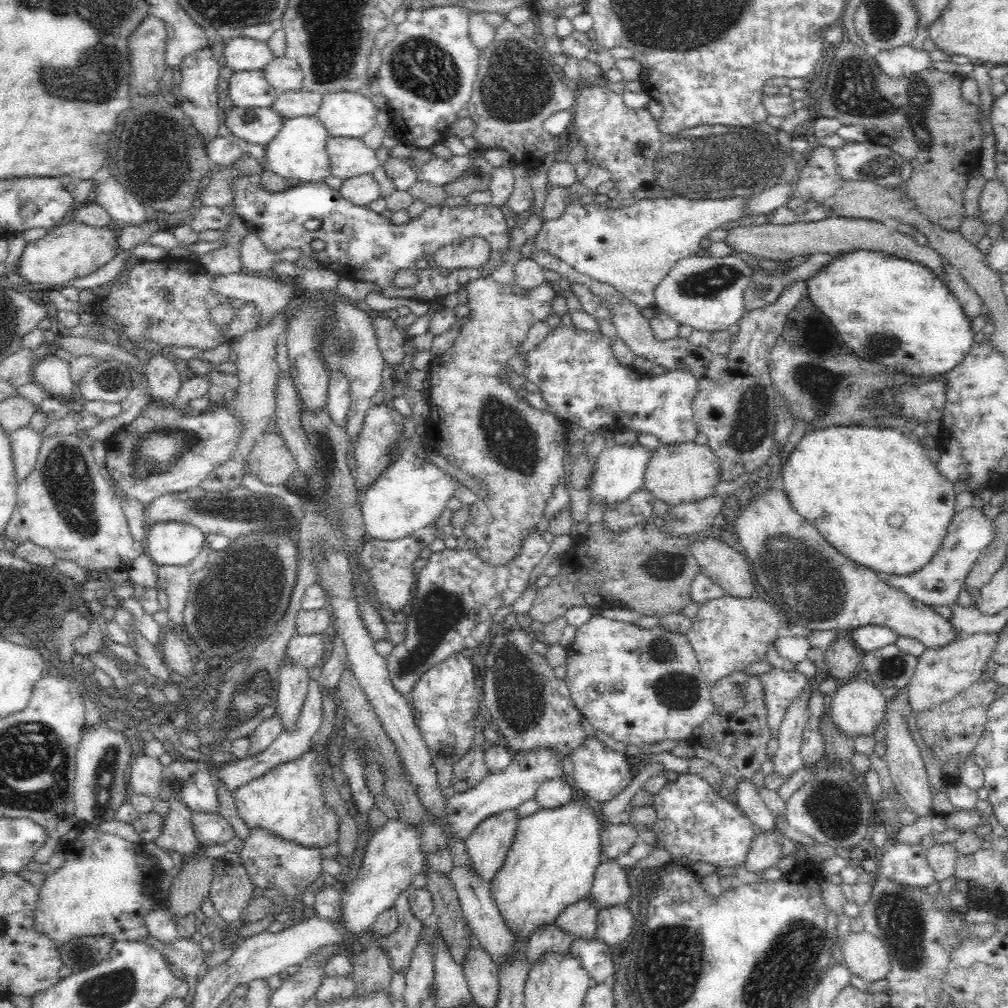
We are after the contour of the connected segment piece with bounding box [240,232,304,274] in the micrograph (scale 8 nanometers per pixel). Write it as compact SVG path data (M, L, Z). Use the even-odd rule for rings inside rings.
M250 232L242 242L240 260L249 273L269 273L272 264L276 261L295 263L304 256L300 248L287 248L280 252L270 252L256 234Z

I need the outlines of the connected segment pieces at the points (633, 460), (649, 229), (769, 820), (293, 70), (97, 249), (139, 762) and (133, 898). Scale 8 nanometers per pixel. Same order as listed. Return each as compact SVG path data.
M641 443L633 444L609 444L597 456L592 465L592 476L585 490L589 488L589 498L594 498L602 506L612 506L617 502L626 500L632 492L640 490L644 486L644 475L648 461L651 459L654 449Z
M686 197L654 198L654 200L640 199L640 202L636 202L636 204L628 206L628 208L609 210L605 204L588 204L588 206L582 206L582 204L576 200L566 206L566 210L564 210L564 213L560 216L560 218L544 221L542 229L531 239L531 245L535 244L536 248L539 248L544 252L548 252L548 254L557 256L560 260L567 262L581 274L586 274L594 281L614 288L617 292L622 293L628 300L631 300L634 304L640 306L642 310L648 310L653 308L655 304L654 290L656 290L656 288L660 285L660 282L662 282L662 280L670 274L670 270L674 268L676 262L678 262L681 258L696 256L700 240L708 238L708 233L711 230L722 228L722 226L727 223L748 216L748 202L750 202L750 197L734 197L732 199L688 199Z
M738 779L736 783L737 804L755 824L757 830L770 830L775 826L775 816L759 795L759 786L750 779Z
M285 54L273 57L264 67L263 76L279 93L302 89L303 74L300 65Z
M68 219L52 227L42 238L26 243L20 258L16 260L15 272L28 283L52 289L59 289L75 279L84 278L110 262L120 251L118 234L112 230L114 225L115 223L104 228L96 228Z
M137 754L129 767L130 780L133 792L146 794L154 799L161 796L161 780L164 774L164 767L160 760Z
M80 822L73 834L61 842L65 862L61 868L47 874L39 888L38 910L35 926L57 946L70 938L86 934L109 934L118 940L144 940L149 937L145 917L156 906L154 896L160 892L158 878L161 868L152 865L149 855L142 848L142 842L133 843L117 835L106 833L91 822Z

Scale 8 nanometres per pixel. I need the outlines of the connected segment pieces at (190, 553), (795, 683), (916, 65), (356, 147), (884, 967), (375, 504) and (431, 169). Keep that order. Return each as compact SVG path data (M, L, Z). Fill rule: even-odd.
M160 520L146 529L146 552L158 566L184 566L200 554L205 536L202 529L193 524Z
M772 667L770 672L758 675L764 686L764 701L768 724L774 738L779 735L779 726L791 703L802 693L807 686L806 676L800 672L780 670Z
M904 44L890 50L880 50L875 59L885 74L890 78L898 78L898 76L912 76L914 72L932 66L929 53L930 50L926 46L920 50L911 44Z
M332 137L328 140L328 155L330 155L330 165L332 165L332 176L344 181L348 178L355 178L360 174L373 174L379 166L379 161L375 151L366 147L362 138Z
M865 929L851 931L840 942L850 972L867 982L878 982L890 972L891 958L884 943Z
M411 442L402 456L383 470L363 494L361 504L365 532L378 540L398 540L437 522L450 498L462 484L434 465Z
M454 155L447 160L436 157L422 166L422 181L444 187L464 176L472 164L473 159L468 155Z

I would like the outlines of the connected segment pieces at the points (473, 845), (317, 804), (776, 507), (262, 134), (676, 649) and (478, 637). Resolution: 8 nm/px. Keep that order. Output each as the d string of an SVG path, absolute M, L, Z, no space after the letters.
M516 809L502 810L485 818L465 838L471 865L484 880L491 881L503 865L514 842L519 818Z
M329 738L320 748L306 750L299 758L277 765L263 776L234 790L237 812L249 828L261 826L286 840L318 849L338 840L340 819L327 804L321 785L328 774L335 774L326 758L328 741Z
M771 487L761 495L753 497L751 502L746 506L746 508L744 508L744 510L742 510L741 514L736 519L735 527L741 545L745 547L746 554L748 554L748 561L750 562L751 570L753 571L752 578L754 578L754 585L756 586L756 592L758 594L757 597L763 602L772 603L777 608L777 614L780 616L780 624L784 632L787 632L793 625L801 625L811 629L812 631L832 630L839 632L841 630L848 630L849 628L850 630L854 630L867 625L878 625L892 629L892 631L896 632L899 636L916 638L916 640L919 640L930 649L936 649L948 645L958 639L957 630L953 628L949 619L944 619L940 614L937 614L932 607L929 607L920 601L913 600L911 596L908 596L905 592L898 590L895 586L890 586L882 574L864 566L863 564L858 564L855 560L852 560L851 558L844 556L841 552L838 552L838 550L836 550L836 548L834 548L824 538L824 536L822 536L822 534L820 534L820 532L812 526L812 524L808 524L808 521L794 510L794 507L789 501L788 495L784 494L782 490L774 490L774 488Z
M234 107L227 112L225 124L232 134L246 142L266 146L279 134L283 120L271 107Z
M595 614L586 625L577 628L576 639L568 647L568 658L566 658L565 663L568 667L568 674L566 674L564 679L566 680L565 684L569 687L572 701L578 707L578 711L583 714L596 731L600 730L614 738L614 740L623 742L625 745L632 744L638 747L645 747L663 740L688 741L696 726L700 726L700 722L704 722L712 714L713 703L710 683L700 667L696 652L690 645L688 637L682 633L664 629L664 627L660 627L660 624L652 628L641 628L641 626L636 626L634 623L617 622L616 620L609 620L604 616Z
M536 524L530 528L530 532L520 540L518 554L508 560L506 564L485 564L477 555L476 545L471 538L465 534L457 537L457 545L450 549L445 547L440 551L434 551L427 558L427 564L418 570L417 589L413 598L413 604L408 611L406 638L404 642L394 646L392 653L386 658L388 673L392 679L392 685L402 695L410 695L413 692L416 682L422 674L432 666L444 662L452 654L464 649L476 649L483 639L488 636L493 626L493 616L498 608L510 606L522 596L528 585L529 574L532 568L542 559L547 558L549 544L546 543L540 534Z

